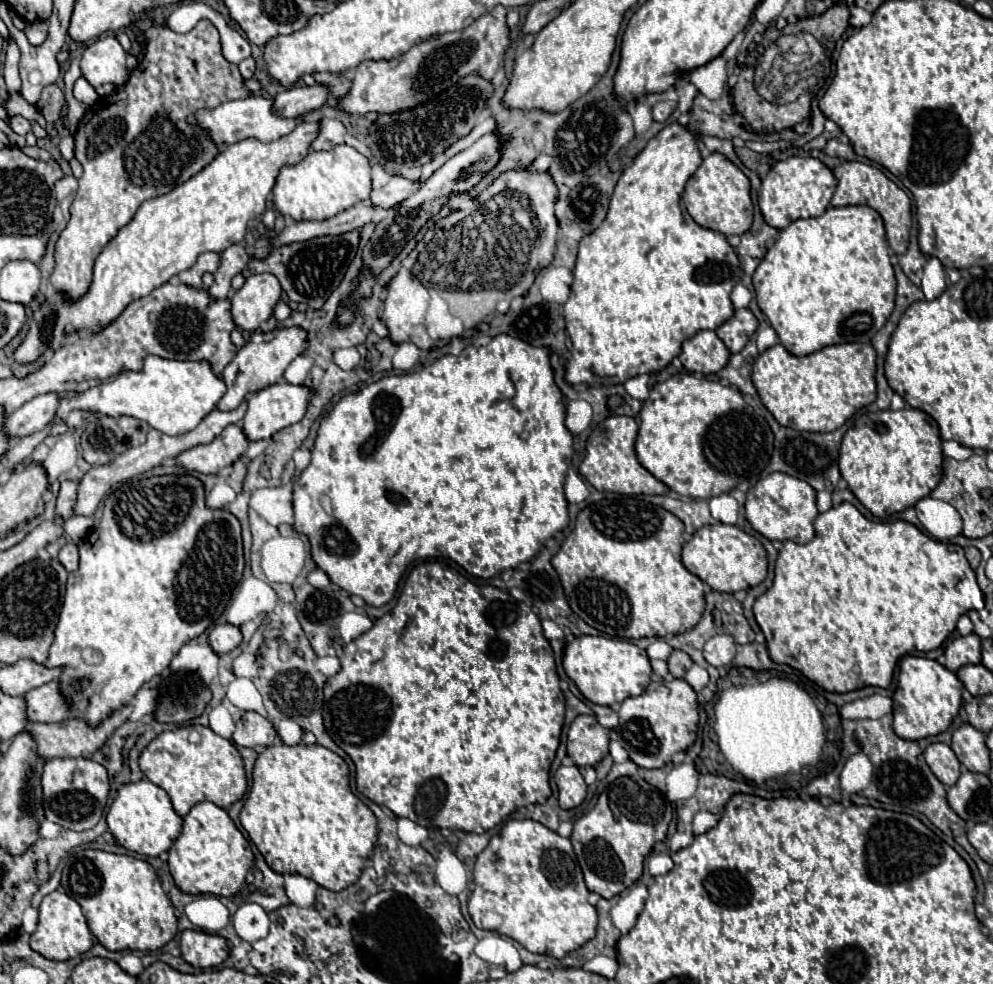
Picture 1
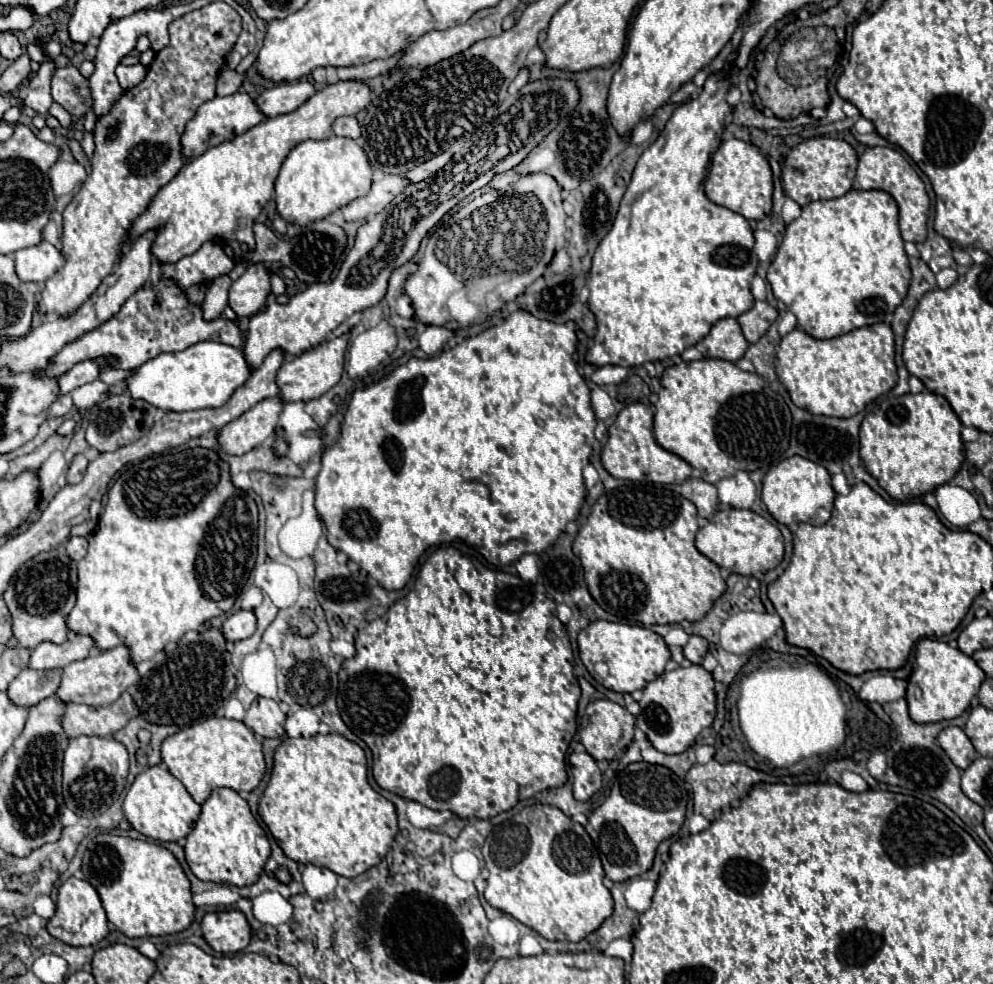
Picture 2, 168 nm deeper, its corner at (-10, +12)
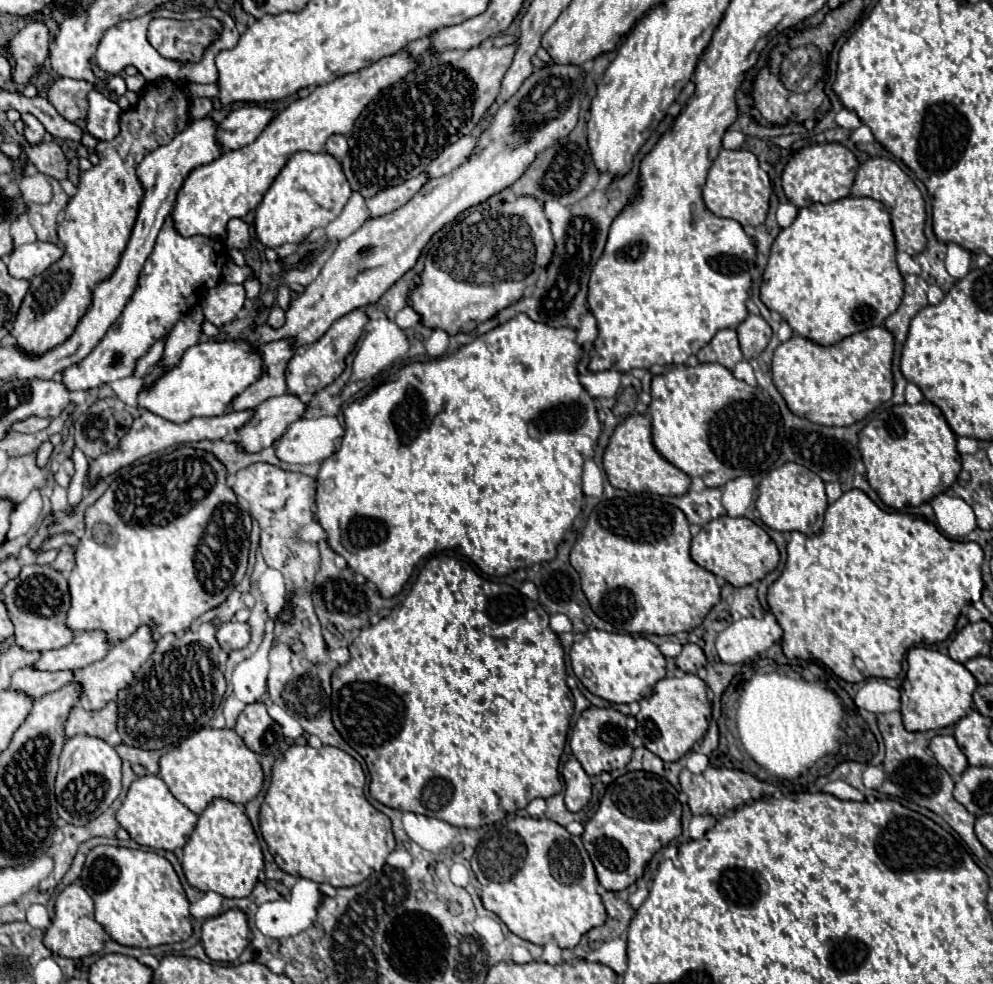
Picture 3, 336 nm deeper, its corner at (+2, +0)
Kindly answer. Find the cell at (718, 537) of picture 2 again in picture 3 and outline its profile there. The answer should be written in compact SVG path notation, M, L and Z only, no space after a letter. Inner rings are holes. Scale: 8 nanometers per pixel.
M720 516L708 522L700 530L700 534L692 538L690 554L696 564L710 570L718 578L724 578L732 586L748 586L754 584L756 580L762 580L768 572L772 572L778 566L780 560L776 542L766 534L766 530L762 530L758 524L744 516L742 518Z

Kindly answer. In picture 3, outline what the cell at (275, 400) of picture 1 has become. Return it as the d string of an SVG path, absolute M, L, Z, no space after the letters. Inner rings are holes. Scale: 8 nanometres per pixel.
M352 310L346 316L342 316L340 320L336 320L330 330L318 338L316 342L298 348L298 352L292 356L288 370L286 370L286 384L290 388L292 394L302 396L306 392L318 392L322 388L326 388L328 384L332 384L346 368L346 356L354 350L358 338L364 332L364 326L368 324L368 316L364 310Z

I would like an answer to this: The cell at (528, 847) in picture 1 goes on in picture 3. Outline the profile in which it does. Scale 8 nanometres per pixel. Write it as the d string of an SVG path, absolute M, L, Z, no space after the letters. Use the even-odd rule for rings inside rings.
M516 816L514 820L500 826L492 836L482 838L472 858L472 870L482 884L480 898L484 908L498 914L510 932L532 944L544 946L550 940L556 940L560 948L574 948L588 930L606 922L606 908L600 894L596 892L596 870L588 852L584 850L580 836L570 834L564 826L548 818Z

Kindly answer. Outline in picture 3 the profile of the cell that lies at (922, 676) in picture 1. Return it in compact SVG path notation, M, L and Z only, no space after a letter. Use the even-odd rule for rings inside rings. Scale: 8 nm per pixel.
M916 646L908 652L908 674L902 682L902 720L908 732L938 730L956 724L972 710L972 692L976 690L976 678L950 656L940 654L924 646Z

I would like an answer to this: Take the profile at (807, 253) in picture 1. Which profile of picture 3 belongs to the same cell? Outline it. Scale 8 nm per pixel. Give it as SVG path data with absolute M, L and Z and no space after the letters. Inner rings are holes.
M854 196L830 204L816 202L800 208L796 220L774 240L760 286L760 300L770 310L776 310L796 334L820 346L830 346L850 334L882 326L882 322L900 306L902 294L904 280L896 264L890 214L878 200Z

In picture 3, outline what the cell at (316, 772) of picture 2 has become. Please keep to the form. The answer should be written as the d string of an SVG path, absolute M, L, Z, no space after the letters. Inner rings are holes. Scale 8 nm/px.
M298 744L290 746L290 748L284 752L284 756L274 762L274 768L272 768L272 784L270 784L268 792L266 792L266 798L264 798L262 808L260 808L260 828L262 828L262 836L264 836L266 844L268 844L270 854L274 856L276 864L278 864L284 872L288 872L288 874L292 874L292 876L302 876L302 878L308 878L308 880L314 880L314 882L326 882L326 884L332 884L332 886L336 886L336 888L340 888L340 886L344 886L344 888L348 888L348 886L358 886L358 884L364 882L372 872L378 872L378 870L386 864L388 854L396 848L396 840L394 840L394 834L392 834L392 822L390 822L390 818L388 818L386 814L382 814L380 810L376 810L376 808L366 800L366 796L364 796L364 784L366 784L366 776L364 776L364 770L362 770L360 762L354 760L354 758L352 758L350 754L346 754L344 750L334 748L334 746L322 746L322 748L316 750L316 748L308 746L308 744L306 744L306 746L298 746Z

